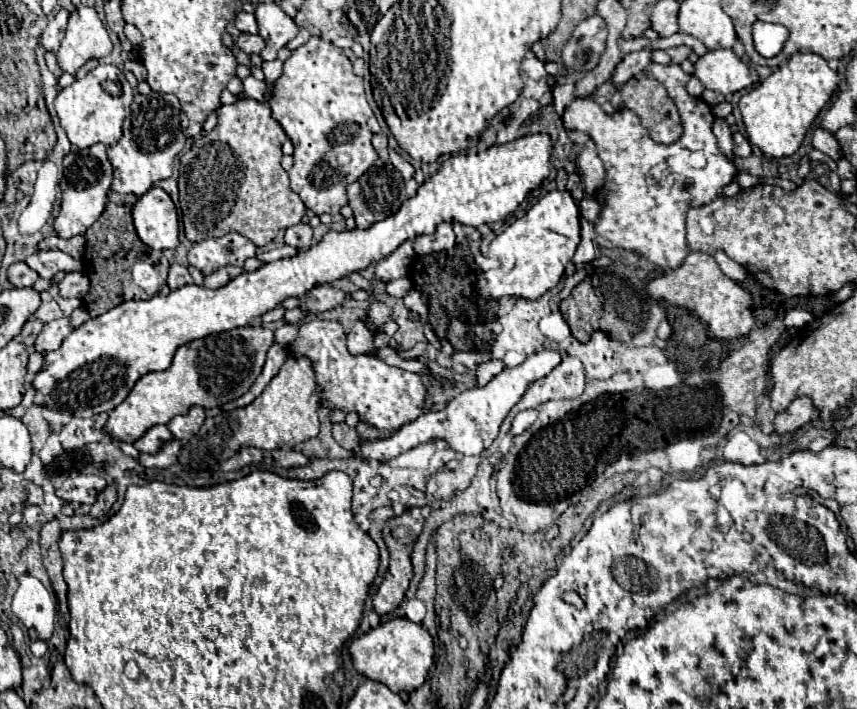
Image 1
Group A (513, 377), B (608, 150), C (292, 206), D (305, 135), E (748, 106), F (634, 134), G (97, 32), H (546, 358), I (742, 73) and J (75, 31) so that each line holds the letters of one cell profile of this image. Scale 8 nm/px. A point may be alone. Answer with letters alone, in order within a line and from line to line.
A H
B F
C
D
E
G J
I

